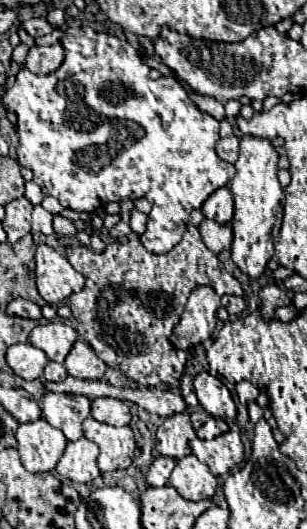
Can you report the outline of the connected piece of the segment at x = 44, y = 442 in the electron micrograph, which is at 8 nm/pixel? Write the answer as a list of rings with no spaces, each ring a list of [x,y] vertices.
[[[44,418],[20,424],[16,440],[20,460],[28,472],[52,472],[68,444],[66,436]]]

